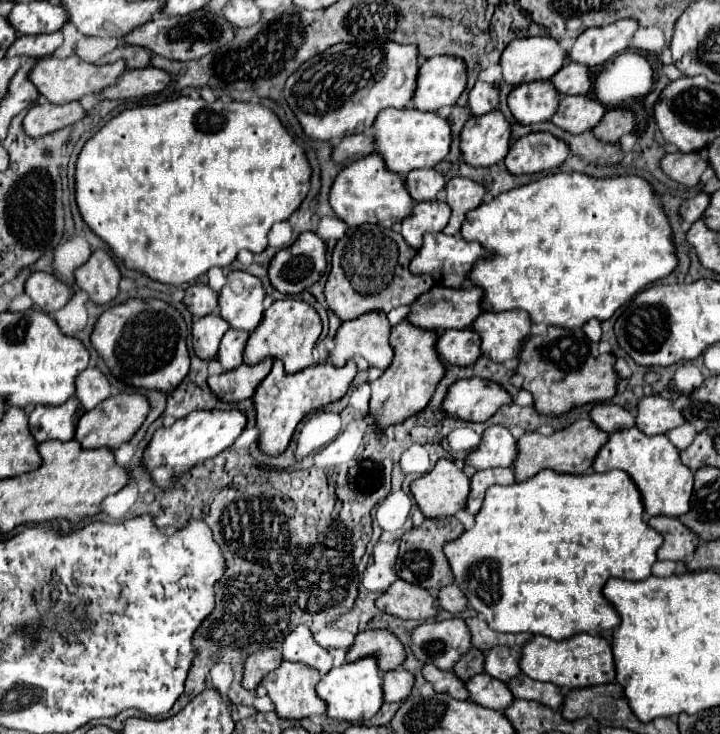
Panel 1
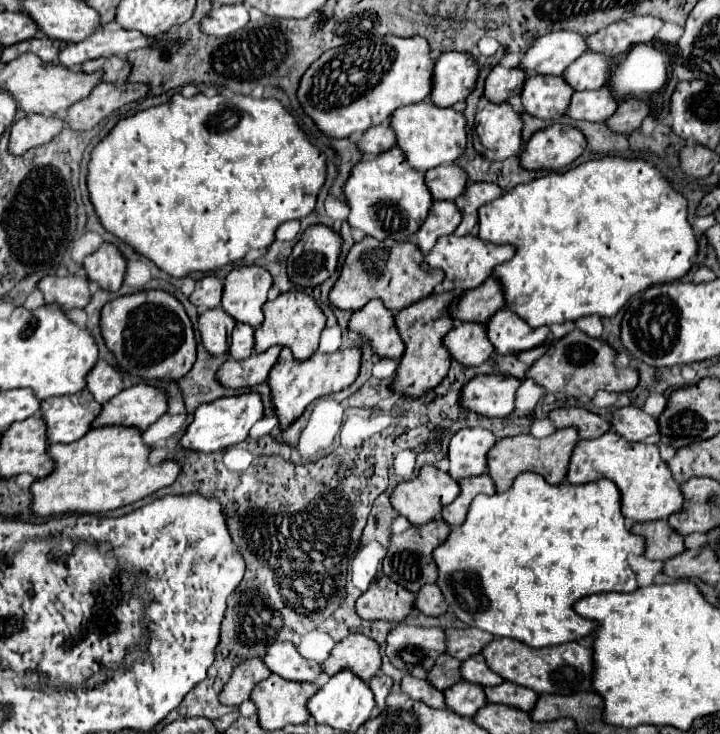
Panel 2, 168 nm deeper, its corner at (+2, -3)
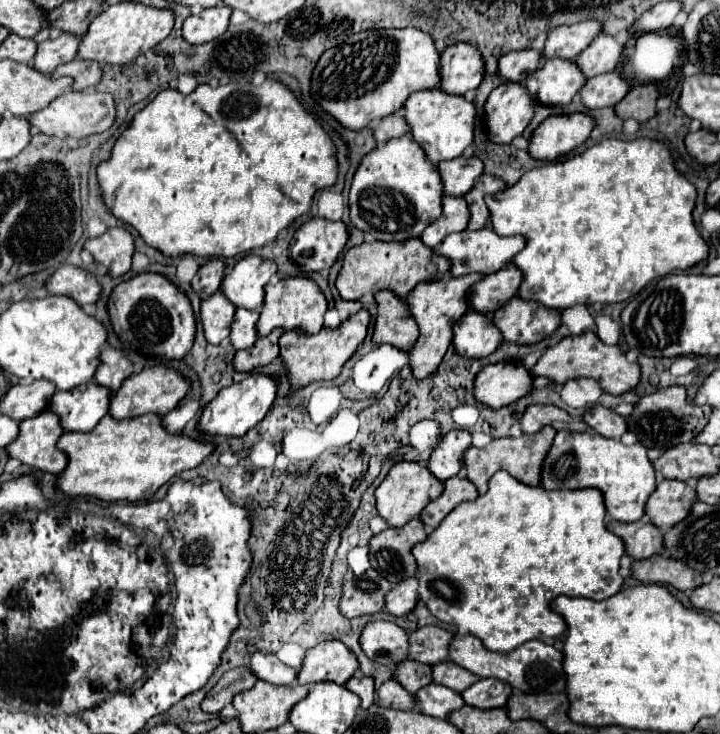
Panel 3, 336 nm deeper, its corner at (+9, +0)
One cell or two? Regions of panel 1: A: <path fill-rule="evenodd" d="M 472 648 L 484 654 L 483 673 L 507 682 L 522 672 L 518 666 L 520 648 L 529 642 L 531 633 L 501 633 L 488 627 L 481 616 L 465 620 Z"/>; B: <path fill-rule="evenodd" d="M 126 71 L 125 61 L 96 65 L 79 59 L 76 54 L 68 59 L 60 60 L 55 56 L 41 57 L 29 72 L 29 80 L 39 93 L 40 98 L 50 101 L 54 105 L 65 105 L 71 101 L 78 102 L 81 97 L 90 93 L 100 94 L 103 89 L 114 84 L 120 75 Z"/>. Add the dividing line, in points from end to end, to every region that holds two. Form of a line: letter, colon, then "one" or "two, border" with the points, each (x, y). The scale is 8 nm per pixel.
A: two, border (519, 650), (515, 647), (497, 645), (493, 646), (484, 655)
B: one

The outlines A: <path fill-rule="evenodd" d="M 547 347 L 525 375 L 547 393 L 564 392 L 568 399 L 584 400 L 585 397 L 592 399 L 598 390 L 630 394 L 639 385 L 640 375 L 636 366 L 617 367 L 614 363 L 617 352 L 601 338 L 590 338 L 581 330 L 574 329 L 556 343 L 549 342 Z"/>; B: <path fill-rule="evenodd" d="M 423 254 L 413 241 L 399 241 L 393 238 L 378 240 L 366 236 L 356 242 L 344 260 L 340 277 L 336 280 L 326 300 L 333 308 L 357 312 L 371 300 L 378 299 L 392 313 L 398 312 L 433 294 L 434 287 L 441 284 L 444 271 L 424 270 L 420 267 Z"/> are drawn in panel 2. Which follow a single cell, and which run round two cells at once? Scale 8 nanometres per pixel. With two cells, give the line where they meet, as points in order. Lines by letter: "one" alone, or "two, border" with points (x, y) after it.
A: one
B: one

